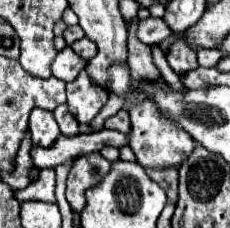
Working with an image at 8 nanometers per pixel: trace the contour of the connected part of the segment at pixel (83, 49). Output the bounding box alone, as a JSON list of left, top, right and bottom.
[71,37,97,61]

